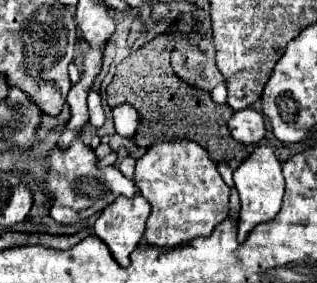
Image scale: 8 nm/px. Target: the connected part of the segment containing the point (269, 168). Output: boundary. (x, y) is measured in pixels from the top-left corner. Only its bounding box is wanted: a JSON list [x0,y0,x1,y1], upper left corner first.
[234,146,284,242]

